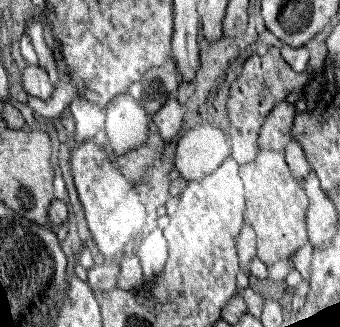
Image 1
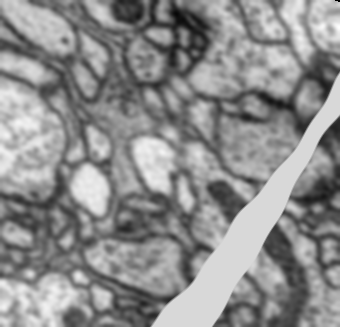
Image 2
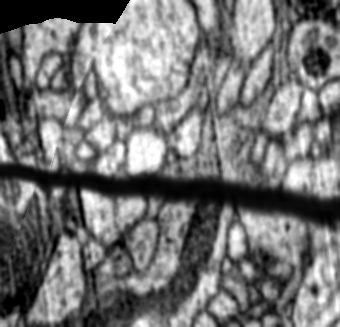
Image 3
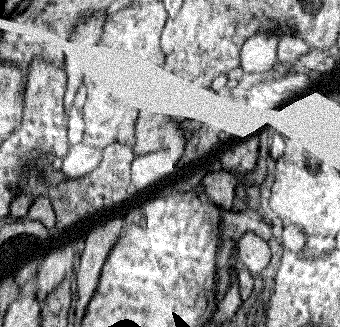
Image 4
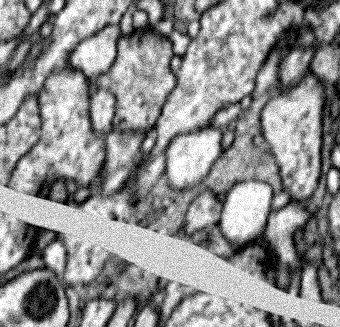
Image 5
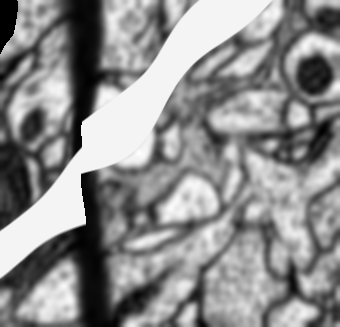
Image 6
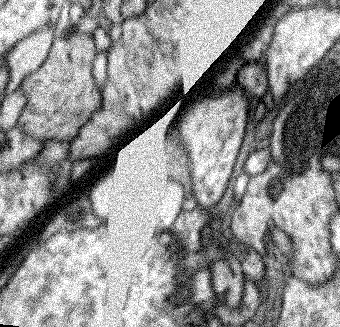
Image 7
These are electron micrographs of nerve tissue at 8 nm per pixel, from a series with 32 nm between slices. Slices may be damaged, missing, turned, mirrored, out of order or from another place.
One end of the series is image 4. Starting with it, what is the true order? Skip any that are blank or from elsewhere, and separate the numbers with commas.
4, 1, 7, 5, 6, 2, 3

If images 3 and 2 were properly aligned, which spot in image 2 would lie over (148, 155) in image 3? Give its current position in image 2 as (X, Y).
(94, 187)

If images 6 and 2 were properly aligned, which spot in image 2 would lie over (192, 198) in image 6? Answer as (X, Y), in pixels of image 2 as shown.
(150, 160)

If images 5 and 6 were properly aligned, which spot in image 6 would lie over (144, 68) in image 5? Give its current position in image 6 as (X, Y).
(237, 296)

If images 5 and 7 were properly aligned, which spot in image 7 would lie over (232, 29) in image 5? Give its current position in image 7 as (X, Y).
(146, 47)

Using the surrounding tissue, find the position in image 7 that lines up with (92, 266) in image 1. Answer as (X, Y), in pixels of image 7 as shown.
(259, 96)

